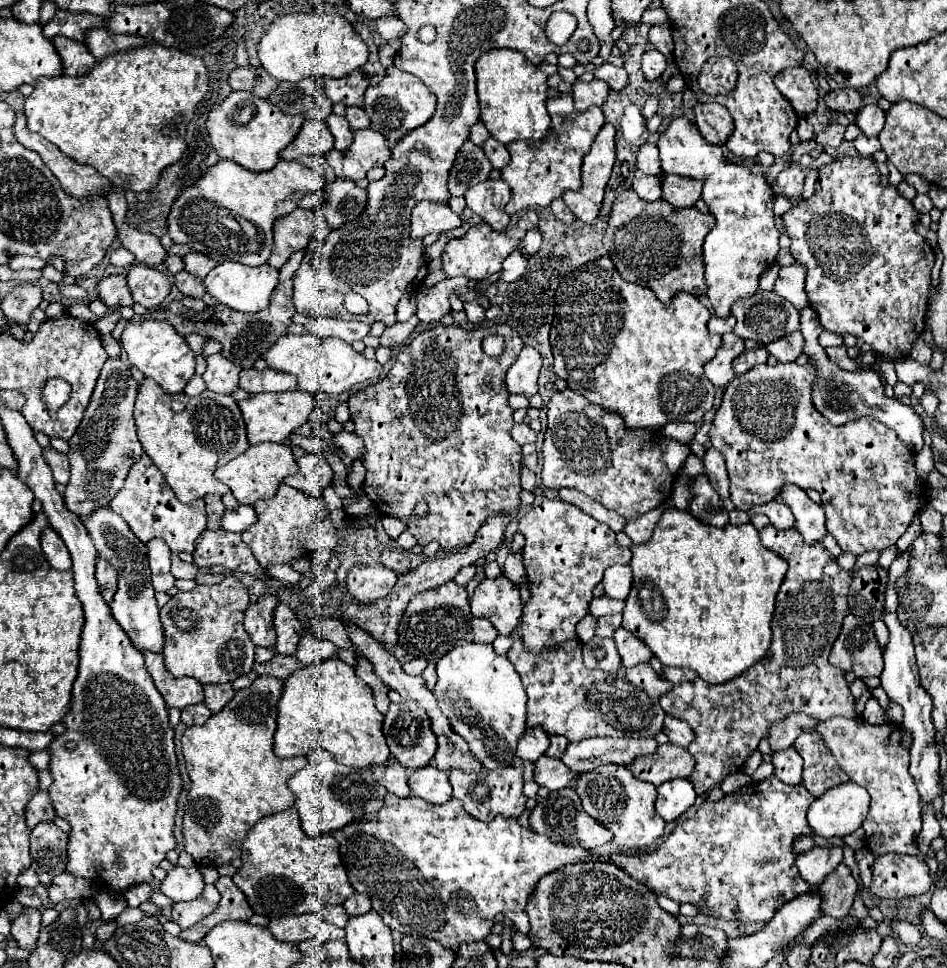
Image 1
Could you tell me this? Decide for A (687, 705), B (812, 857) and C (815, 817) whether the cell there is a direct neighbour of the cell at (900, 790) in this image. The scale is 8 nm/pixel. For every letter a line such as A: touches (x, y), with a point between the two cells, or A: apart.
A: touches (837, 716)
B: apart
C: touches (867, 793)

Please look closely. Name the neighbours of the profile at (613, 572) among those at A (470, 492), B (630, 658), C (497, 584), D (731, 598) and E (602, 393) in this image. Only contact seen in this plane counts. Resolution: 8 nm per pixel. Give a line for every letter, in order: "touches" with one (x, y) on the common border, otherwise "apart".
A: apart
B: apart
C: apart
D: touches (631, 582)
E: apart

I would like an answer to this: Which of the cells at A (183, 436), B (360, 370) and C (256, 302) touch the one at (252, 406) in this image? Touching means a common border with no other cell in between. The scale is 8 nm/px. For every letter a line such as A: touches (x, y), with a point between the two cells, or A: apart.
A: touches (244, 422)
B: touches (308, 393)
C: apart

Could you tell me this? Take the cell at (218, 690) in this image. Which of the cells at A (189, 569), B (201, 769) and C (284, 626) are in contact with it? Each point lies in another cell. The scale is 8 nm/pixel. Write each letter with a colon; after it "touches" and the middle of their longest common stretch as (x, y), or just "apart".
A: apart
B: touches (226, 705)
C: apart

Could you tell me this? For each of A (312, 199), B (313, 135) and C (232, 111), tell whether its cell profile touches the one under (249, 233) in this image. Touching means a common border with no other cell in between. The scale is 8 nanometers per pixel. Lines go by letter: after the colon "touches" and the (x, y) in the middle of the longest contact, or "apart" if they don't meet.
A: touches (308, 193)
B: touches (287, 160)
C: touches (247, 168)

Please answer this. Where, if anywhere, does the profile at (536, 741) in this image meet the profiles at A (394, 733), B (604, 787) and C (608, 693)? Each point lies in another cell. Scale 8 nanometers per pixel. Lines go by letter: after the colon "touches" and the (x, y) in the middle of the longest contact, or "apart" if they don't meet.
A: apart
B: apart
C: touches (541, 727)

